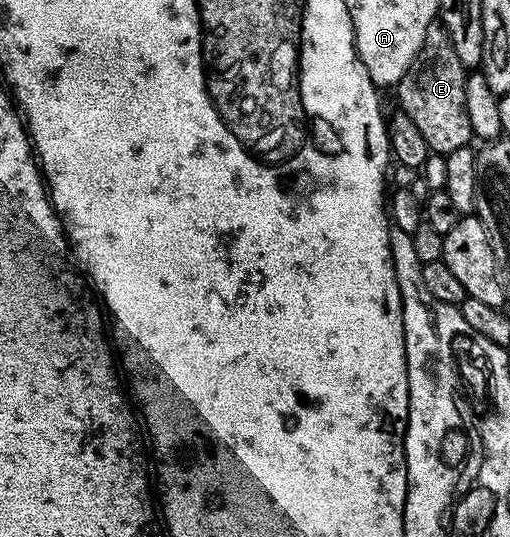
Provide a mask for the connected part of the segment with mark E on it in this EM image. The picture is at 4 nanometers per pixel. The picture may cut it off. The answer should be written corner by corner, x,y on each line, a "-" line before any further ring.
434,19
424,34
422,48
416,54
412,66
396,85
401,111
412,118
416,130
420,130
424,142
431,153
445,154
460,150
471,143
472,133
468,122
466,105
466,77
468,70
460,62
456,50
452,47
452,38
441,20

